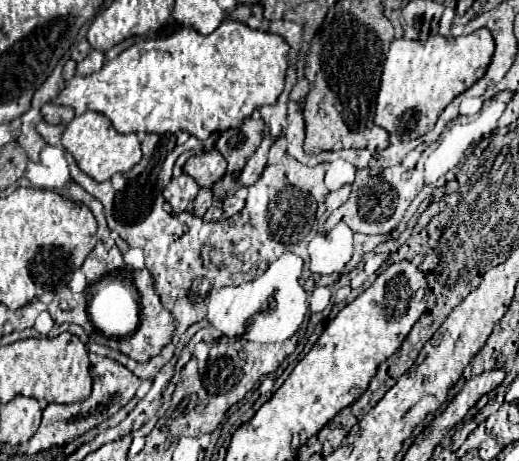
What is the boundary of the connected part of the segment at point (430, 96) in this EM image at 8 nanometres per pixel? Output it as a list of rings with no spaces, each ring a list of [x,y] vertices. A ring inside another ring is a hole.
[[[485,28],[457,38],[437,34],[425,42],[407,38],[393,40],[383,64],[377,108],[373,116],[375,124],[399,140],[415,140],[427,134],[435,126],[443,108],[485,74],[493,50],[493,36]]]

